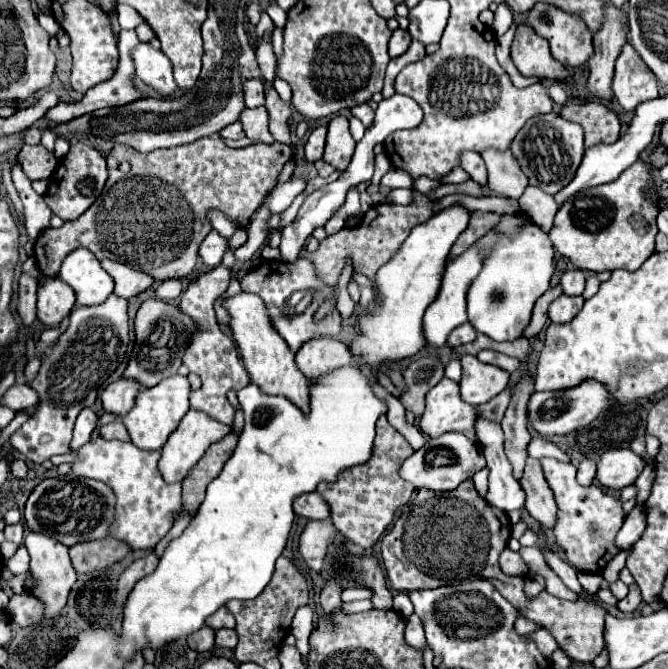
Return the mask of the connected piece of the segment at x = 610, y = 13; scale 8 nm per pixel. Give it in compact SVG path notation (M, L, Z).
M605 3L603 7L605 19L601 29L593 35L595 53L589 57L589 91L599 99L611 99L611 81L613 81L613 65L621 53L621 47L627 43L627 13L623 7L615 7L613 3Z

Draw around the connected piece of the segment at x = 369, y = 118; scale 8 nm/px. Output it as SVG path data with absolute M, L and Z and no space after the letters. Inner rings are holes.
M367 103L353 107L353 109L351 109L351 113L353 113L353 117L357 117L365 127L369 127L369 125L373 123L373 115L375 115L375 111L373 111Z

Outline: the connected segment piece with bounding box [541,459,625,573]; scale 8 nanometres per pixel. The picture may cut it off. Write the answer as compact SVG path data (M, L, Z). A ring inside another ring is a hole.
M541 459L541 465L547 483L555 493L555 501L559 509L557 521L553 525L557 545L563 547L569 563L577 571L601 573L607 567L607 563L619 553L619 549L615 547L615 535L625 521L625 513L621 507L623 503L613 495L607 495L599 485L589 485L589 487L579 485L575 479L575 467L571 463ZM593 527L597 527L597 531L593 531Z

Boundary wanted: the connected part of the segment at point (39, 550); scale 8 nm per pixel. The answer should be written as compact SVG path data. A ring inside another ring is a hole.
M29 533L25 537L25 543L23 543L29 551L29 557L31 557L31 573L39 579L39 589L35 589L33 593L45 603L45 615L47 619L51 617L57 617L59 611L65 607L67 603L67 595L77 579L77 573L71 565L71 559L69 559L69 553L67 553L67 547L61 545L59 541L55 541L53 537L47 537L43 533Z

